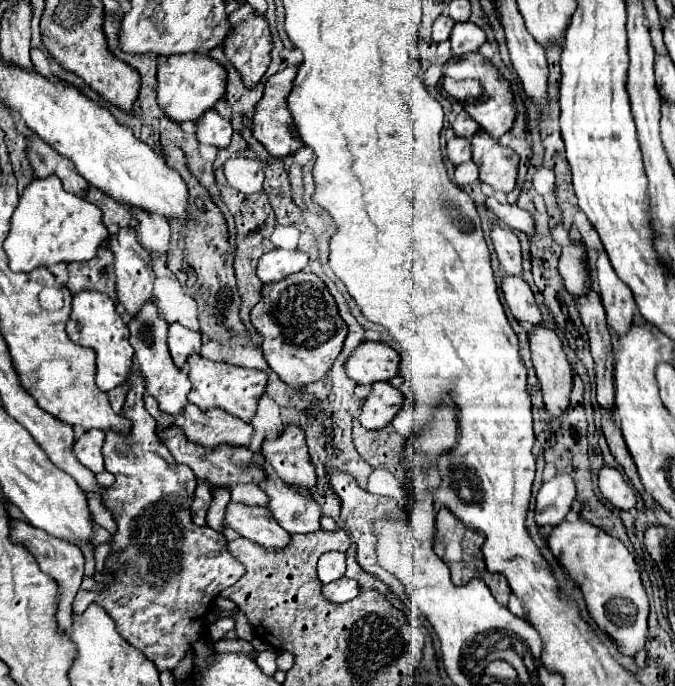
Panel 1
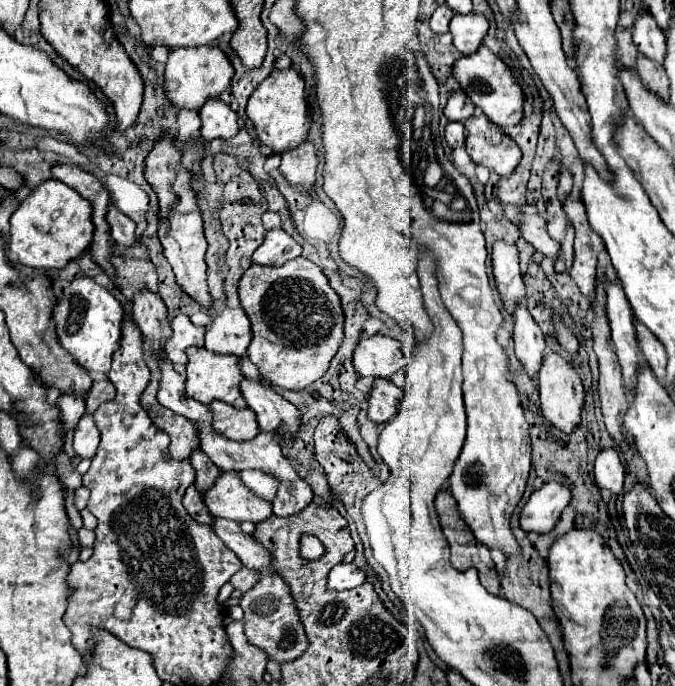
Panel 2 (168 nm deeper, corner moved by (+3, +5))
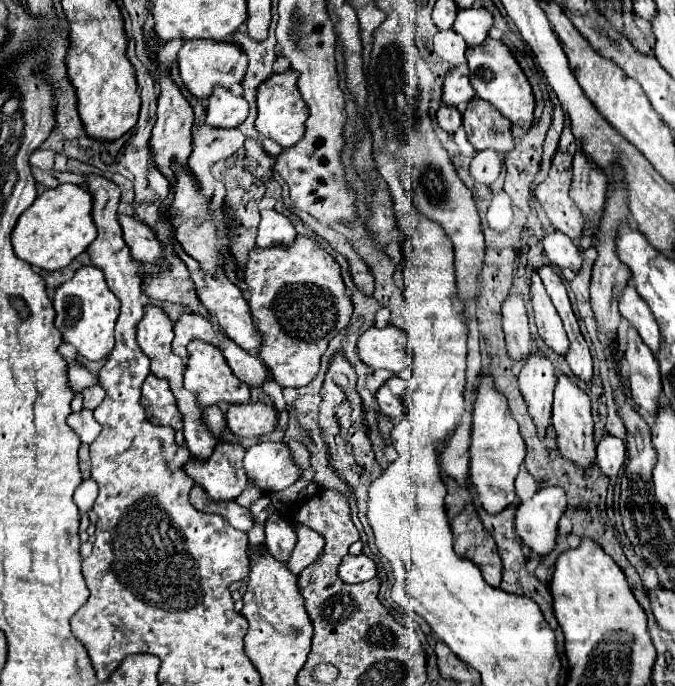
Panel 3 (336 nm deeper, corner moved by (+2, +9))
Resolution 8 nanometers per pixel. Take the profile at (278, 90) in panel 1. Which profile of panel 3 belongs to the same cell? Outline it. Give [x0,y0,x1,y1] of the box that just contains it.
[256,70,308,148]

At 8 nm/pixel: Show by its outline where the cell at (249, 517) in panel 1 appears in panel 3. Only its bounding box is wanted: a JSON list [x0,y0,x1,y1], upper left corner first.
[184,440,248,500]

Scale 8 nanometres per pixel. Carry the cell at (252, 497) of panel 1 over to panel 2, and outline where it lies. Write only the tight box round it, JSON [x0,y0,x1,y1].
[239,470,279,502]

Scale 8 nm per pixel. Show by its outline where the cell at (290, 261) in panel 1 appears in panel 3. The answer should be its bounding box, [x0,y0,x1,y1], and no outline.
[256,210,296,248]

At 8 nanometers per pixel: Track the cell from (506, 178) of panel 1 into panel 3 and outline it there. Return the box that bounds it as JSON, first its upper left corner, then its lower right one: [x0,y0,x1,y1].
[462,98,514,154]

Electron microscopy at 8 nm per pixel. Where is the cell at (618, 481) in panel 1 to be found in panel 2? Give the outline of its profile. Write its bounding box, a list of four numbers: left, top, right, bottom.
[595,450,625,494]

